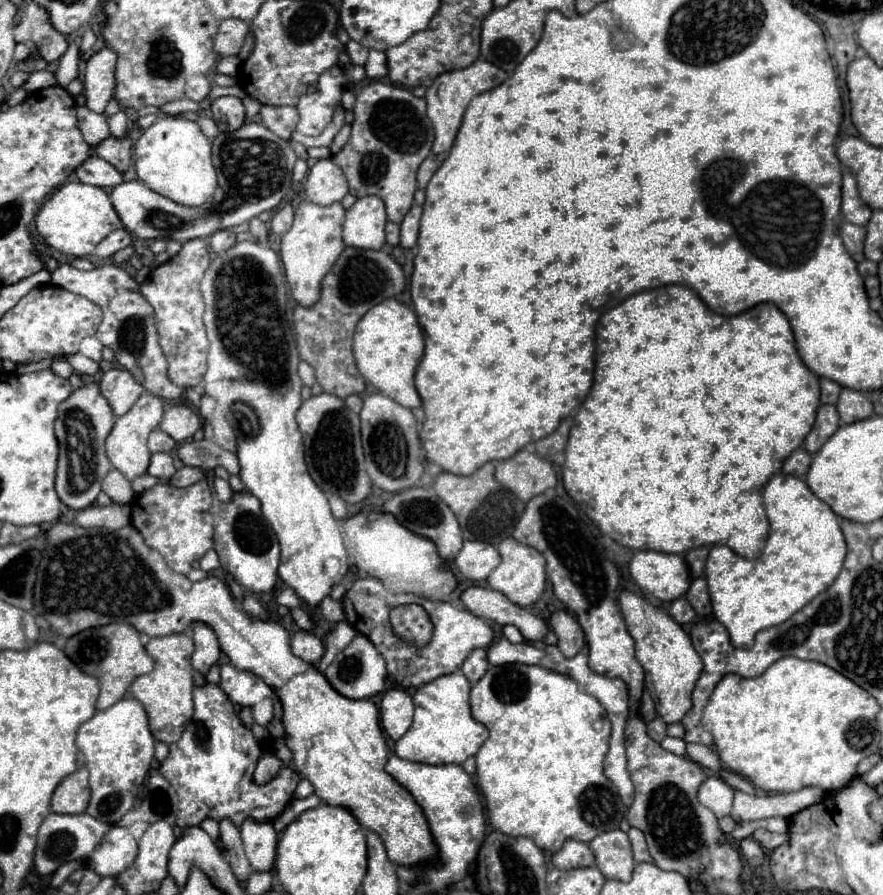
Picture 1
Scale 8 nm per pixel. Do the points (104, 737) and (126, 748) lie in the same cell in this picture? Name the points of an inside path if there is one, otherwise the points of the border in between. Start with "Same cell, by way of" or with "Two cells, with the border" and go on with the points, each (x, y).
Same cell, by way of (120, 741)

